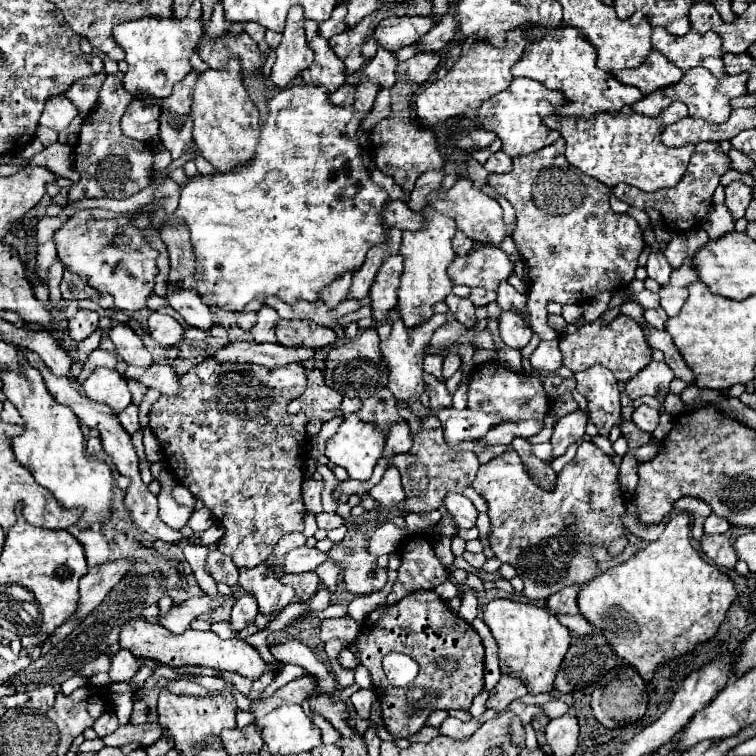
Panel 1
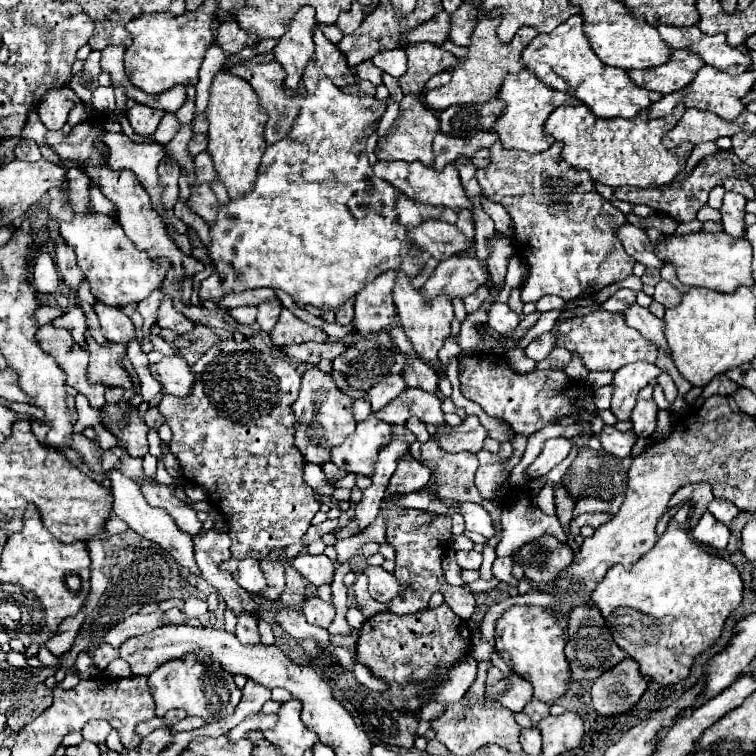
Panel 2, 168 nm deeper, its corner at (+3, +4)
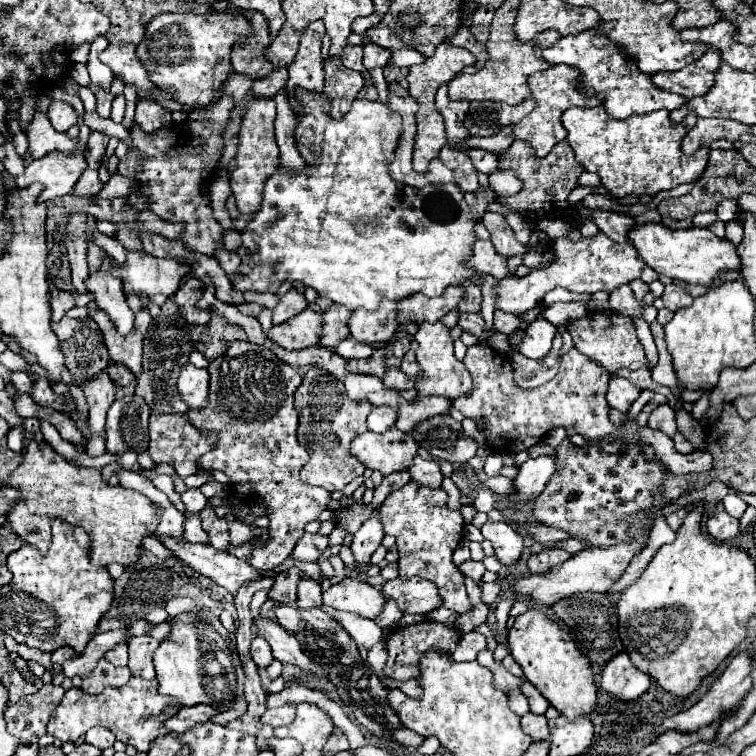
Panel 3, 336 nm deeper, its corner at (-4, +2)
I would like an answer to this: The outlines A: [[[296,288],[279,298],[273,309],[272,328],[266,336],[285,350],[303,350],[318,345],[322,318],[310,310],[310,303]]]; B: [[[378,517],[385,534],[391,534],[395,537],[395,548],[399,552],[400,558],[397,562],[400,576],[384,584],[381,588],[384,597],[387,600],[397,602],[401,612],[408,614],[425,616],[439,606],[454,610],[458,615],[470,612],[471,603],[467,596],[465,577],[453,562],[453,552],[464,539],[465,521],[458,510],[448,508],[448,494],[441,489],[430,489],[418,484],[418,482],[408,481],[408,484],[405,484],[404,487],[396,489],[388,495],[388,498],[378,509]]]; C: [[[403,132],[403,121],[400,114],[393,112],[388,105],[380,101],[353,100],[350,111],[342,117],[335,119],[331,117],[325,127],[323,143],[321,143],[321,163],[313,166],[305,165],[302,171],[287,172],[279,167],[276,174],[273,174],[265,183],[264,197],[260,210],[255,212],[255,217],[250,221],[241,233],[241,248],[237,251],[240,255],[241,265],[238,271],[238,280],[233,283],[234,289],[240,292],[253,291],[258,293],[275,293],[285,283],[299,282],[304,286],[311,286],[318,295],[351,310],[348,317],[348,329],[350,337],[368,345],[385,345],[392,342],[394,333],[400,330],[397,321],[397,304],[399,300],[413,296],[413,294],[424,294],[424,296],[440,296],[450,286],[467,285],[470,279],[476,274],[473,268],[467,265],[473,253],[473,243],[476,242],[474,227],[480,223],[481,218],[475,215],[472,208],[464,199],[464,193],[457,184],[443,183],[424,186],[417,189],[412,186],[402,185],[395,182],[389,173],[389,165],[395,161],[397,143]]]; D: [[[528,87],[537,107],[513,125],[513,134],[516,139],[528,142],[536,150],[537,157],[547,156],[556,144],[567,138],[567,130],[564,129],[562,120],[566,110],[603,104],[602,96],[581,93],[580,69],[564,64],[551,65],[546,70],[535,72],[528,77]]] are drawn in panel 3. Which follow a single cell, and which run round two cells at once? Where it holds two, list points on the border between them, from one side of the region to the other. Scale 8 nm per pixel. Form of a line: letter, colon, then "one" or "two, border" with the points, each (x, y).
A: two, border (308, 308), (306, 307), (289, 319), (274, 325)
B: two, border (399, 577), (407, 579), (419, 576), (428, 579), (436, 587), (441, 598), (441, 605)
C: two, border (397, 301), (385, 297), (374, 310), (356, 308), (351, 311)
D: one

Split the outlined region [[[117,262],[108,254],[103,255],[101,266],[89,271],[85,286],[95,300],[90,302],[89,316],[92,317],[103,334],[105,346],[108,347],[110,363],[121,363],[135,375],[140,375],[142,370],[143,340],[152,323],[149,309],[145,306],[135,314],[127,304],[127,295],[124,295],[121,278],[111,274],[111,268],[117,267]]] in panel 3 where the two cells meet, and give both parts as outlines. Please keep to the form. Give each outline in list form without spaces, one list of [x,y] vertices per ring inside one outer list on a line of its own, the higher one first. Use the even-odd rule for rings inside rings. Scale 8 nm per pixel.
[[[104,254],[101,266],[89,271],[85,286],[95,297],[95,305],[110,317],[118,333],[126,335],[134,328],[135,313],[127,304],[121,278],[110,272],[111,268],[117,265],[114,259]]]
[[[90,302],[89,316],[92,317],[103,334],[105,346],[108,347],[110,363],[121,363],[135,375],[140,375],[142,370],[143,340],[152,323],[149,309],[145,306],[135,314],[134,328],[126,335],[120,335],[113,326],[112,320],[95,305]]]

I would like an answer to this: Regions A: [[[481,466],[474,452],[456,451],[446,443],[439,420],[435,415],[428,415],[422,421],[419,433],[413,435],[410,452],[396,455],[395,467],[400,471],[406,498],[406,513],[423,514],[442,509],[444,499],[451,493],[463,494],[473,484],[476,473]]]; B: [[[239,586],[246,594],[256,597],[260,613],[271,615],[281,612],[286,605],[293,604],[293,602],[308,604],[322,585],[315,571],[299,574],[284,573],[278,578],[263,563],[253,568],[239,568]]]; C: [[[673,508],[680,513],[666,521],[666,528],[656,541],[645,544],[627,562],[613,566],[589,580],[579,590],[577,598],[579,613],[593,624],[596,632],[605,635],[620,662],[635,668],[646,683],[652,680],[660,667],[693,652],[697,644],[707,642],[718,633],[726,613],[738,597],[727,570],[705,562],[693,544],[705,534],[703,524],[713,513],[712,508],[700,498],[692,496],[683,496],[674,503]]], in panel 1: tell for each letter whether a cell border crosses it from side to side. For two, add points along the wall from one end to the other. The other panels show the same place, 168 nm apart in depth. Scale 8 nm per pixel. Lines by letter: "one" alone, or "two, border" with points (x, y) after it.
A: one
B: two, border (278, 579), (292, 589), (294, 593), (293, 601)
C: two, border (680, 511), (685, 511), (690, 517), (690, 536), (692, 542)

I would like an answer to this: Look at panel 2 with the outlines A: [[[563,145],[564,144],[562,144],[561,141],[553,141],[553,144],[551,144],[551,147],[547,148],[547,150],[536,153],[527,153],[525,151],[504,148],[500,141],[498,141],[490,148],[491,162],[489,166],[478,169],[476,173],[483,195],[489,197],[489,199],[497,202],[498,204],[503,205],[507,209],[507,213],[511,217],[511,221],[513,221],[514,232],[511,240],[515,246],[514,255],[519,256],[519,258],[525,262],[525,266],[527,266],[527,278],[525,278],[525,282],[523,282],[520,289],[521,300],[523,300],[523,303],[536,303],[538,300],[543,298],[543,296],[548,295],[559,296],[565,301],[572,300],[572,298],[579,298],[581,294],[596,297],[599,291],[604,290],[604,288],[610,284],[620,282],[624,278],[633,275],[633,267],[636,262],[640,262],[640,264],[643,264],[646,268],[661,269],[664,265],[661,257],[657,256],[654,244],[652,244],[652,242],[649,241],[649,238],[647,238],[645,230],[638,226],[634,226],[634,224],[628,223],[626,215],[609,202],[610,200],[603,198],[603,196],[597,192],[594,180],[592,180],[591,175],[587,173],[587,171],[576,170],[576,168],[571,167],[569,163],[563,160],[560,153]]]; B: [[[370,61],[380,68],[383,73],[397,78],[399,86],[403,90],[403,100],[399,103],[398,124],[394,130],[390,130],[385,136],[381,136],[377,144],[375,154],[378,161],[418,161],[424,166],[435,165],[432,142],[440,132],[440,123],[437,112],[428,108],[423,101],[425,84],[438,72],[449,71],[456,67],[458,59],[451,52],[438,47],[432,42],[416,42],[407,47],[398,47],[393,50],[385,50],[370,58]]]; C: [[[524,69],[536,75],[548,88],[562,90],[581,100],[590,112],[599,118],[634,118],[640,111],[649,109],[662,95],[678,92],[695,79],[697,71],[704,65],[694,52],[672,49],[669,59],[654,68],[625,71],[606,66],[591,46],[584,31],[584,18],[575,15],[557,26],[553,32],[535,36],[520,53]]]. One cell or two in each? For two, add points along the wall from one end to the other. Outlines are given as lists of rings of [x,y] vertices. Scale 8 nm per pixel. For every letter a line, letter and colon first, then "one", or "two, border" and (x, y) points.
A: two, border (628, 223), (622, 225), (616, 231), (616, 235), (621, 246), (636, 261)
B: two, border (404, 47), (403, 51), (407, 66), (397, 78)
C: two, border (627, 71), (626, 73), (633, 82), (642, 87), (657, 91), (661, 95)

